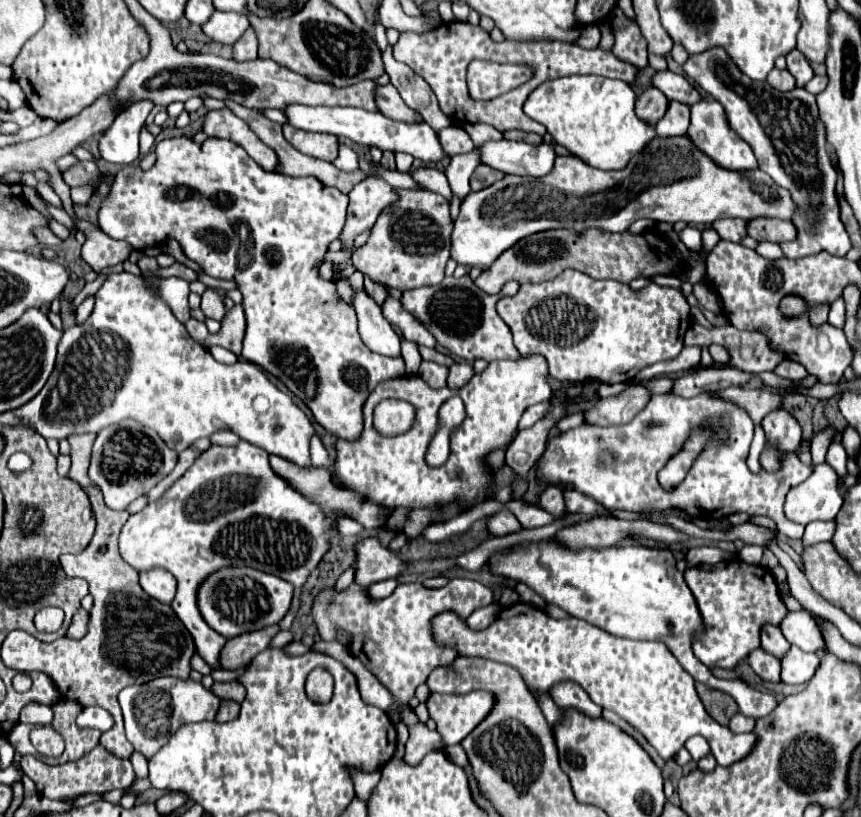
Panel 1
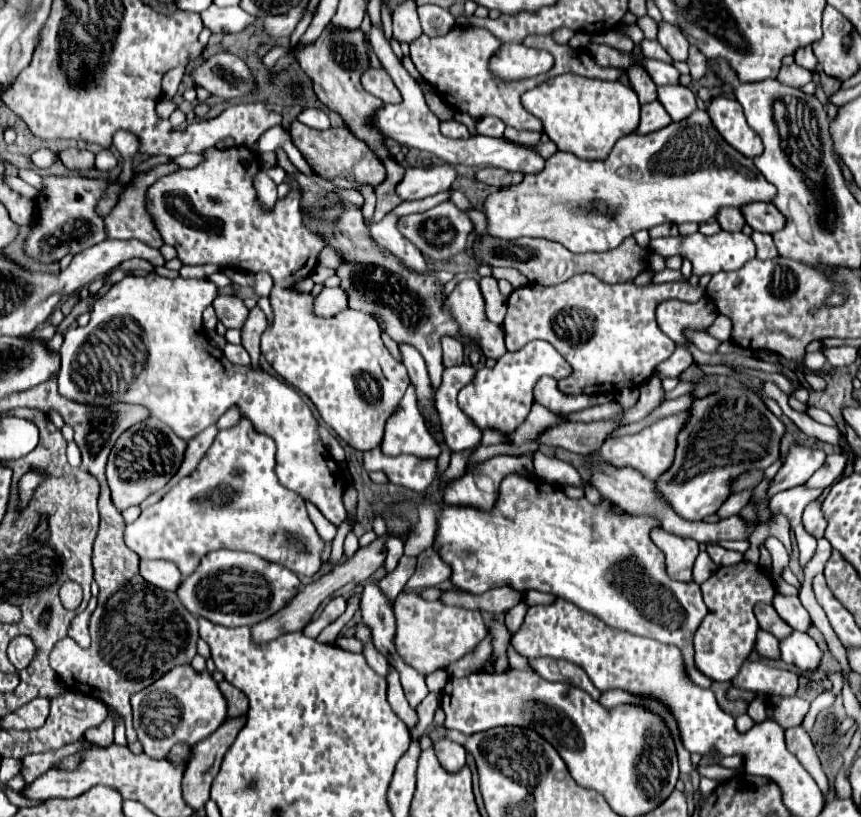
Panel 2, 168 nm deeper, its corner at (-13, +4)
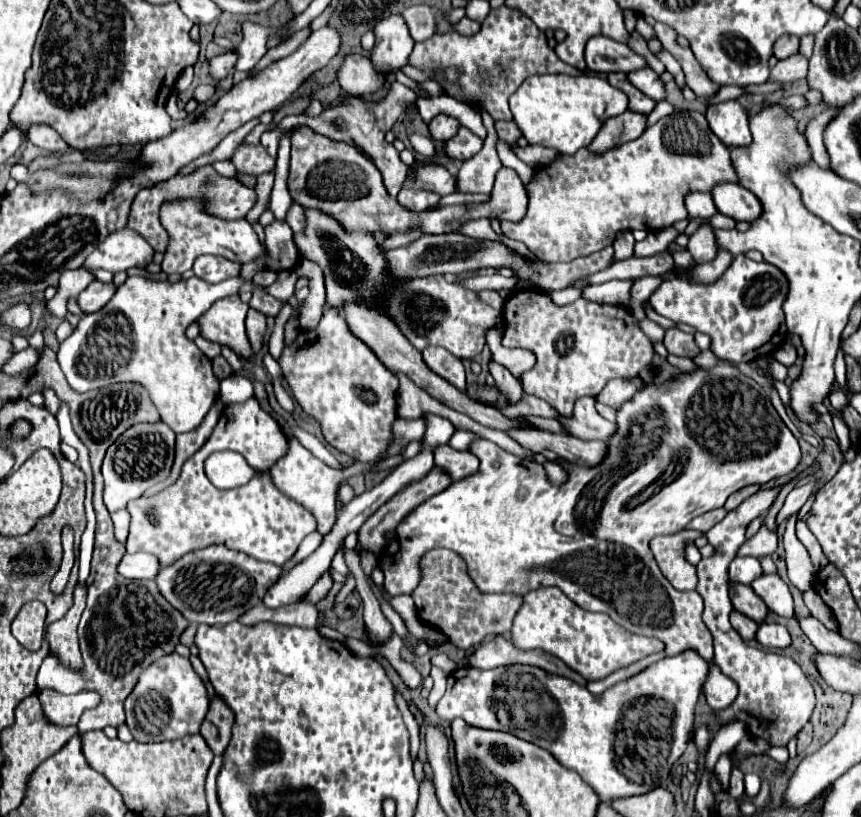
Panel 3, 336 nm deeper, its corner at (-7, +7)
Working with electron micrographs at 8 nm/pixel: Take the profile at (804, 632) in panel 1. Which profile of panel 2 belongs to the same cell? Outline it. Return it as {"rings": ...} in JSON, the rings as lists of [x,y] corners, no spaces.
{"rings":[[[775,594],[773,596],[773,608],[777,610],[777,614],[793,628],[793,630],[801,630],[807,632],[811,618],[809,612],[803,608],[803,604],[799,602],[797,596],[783,596],[783,594]]]}

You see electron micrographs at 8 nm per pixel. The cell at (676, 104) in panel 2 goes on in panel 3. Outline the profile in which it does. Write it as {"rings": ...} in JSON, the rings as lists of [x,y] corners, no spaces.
{"rings":[[[643,69],[643,71],[633,71],[629,75],[631,83],[645,93],[647,97],[651,97],[653,101],[665,101],[667,91],[665,91],[665,83],[661,81],[661,77],[653,71],[653,69]]]}

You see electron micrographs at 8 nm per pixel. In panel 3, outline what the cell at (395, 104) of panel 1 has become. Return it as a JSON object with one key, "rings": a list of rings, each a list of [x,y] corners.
{"rings":[[[349,55],[345,65],[337,71],[341,89],[351,95],[371,95],[385,87],[383,73],[365,55]]]}

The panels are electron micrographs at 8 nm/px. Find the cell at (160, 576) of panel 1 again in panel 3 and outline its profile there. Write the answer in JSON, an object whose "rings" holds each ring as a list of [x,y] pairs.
{"rings":[[[127,545],[125,548],[125,557],[119,563],[117,571],[127,579],[155,579],[155,575],[161,571],[159,561],[153,555],[147,555],[145,551],[129,553]]]}

